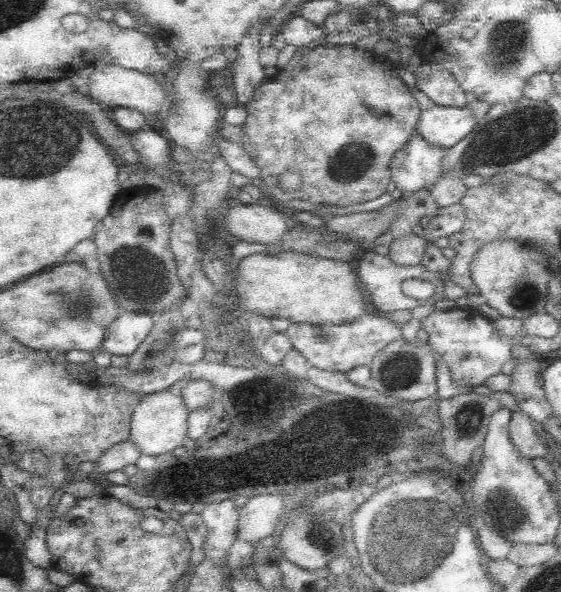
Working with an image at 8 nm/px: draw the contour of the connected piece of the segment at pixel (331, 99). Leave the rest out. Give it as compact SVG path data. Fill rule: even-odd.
M316 43L297 47L292 59L253 91L250 101L244 105L247 118L241 125L240 142L278 201L306 200L318 205L349 206L378 199L386 193L391 181L390 159L412 137L422 111L396 67L390 65L389 57L359 49L355 44ZM284 171L300 174L302 183L298 189L285 191L280 184Z

